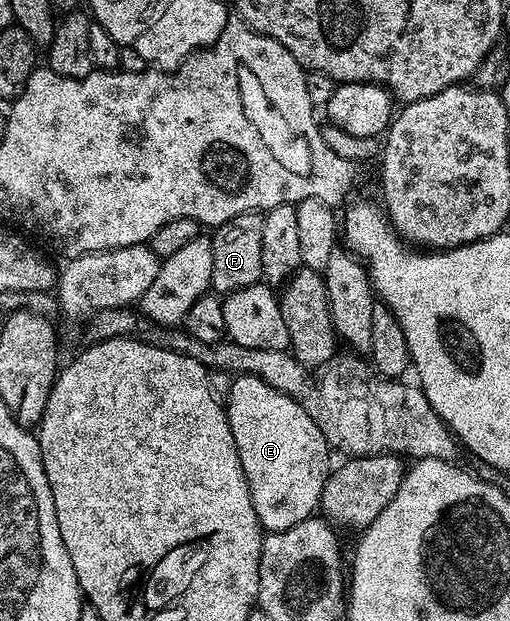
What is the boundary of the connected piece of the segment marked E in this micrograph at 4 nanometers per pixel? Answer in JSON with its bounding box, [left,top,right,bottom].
[224,375,332,532]

